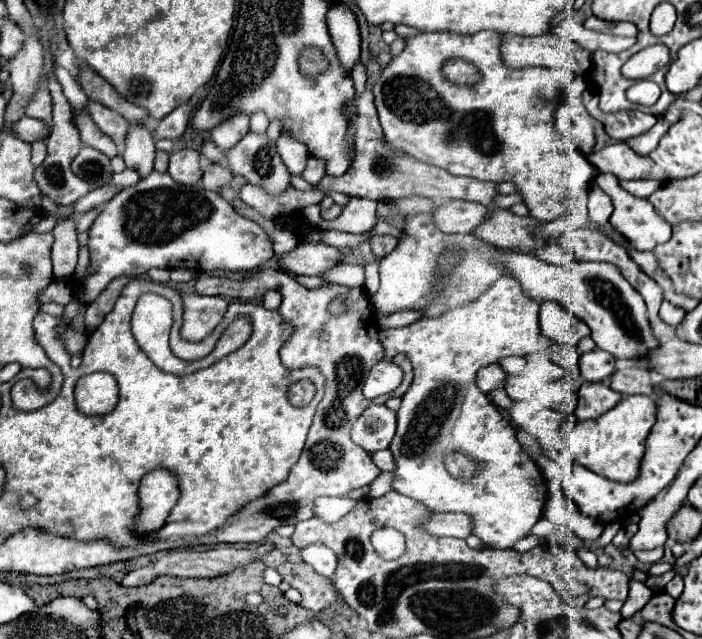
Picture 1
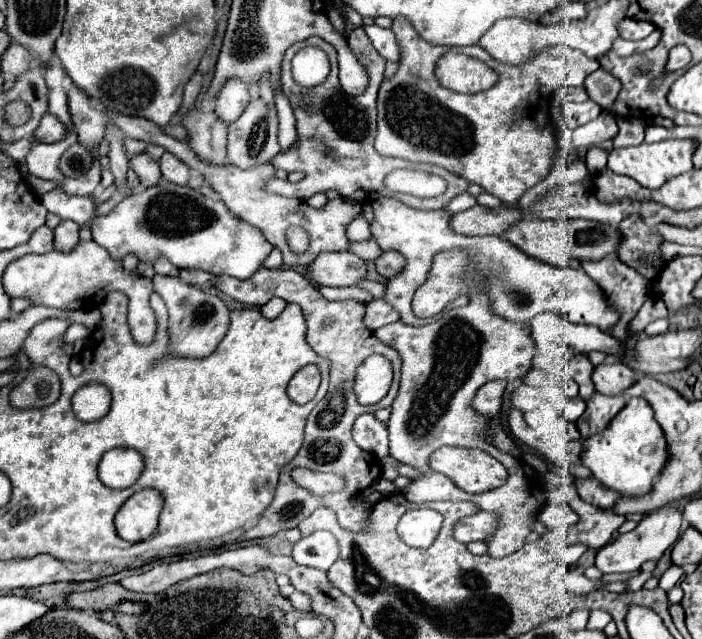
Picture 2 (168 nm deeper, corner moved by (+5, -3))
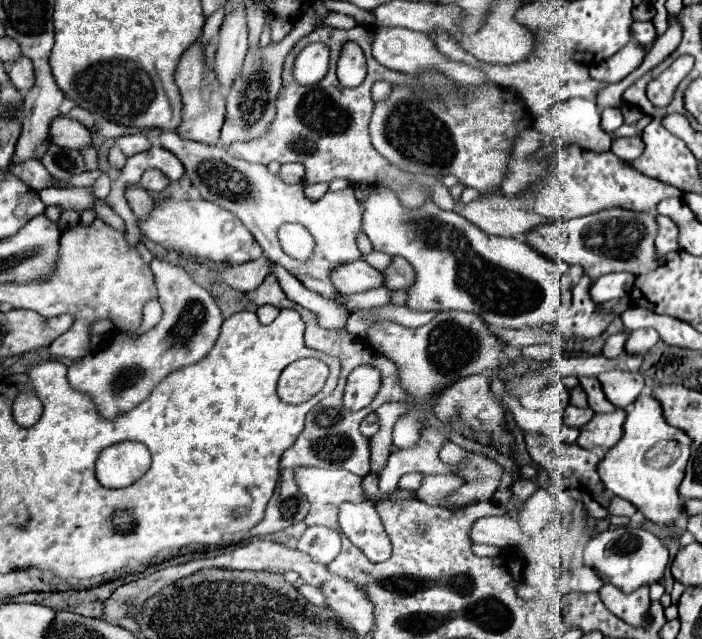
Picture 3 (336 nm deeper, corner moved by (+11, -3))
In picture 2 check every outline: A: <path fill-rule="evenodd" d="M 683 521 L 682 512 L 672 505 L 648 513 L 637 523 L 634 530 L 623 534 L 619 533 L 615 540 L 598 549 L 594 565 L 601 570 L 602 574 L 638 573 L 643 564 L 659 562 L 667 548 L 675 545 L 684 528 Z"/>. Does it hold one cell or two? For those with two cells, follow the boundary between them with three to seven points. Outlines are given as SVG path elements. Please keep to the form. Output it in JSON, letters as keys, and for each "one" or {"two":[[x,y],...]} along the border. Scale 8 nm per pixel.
{"A":"one"}

